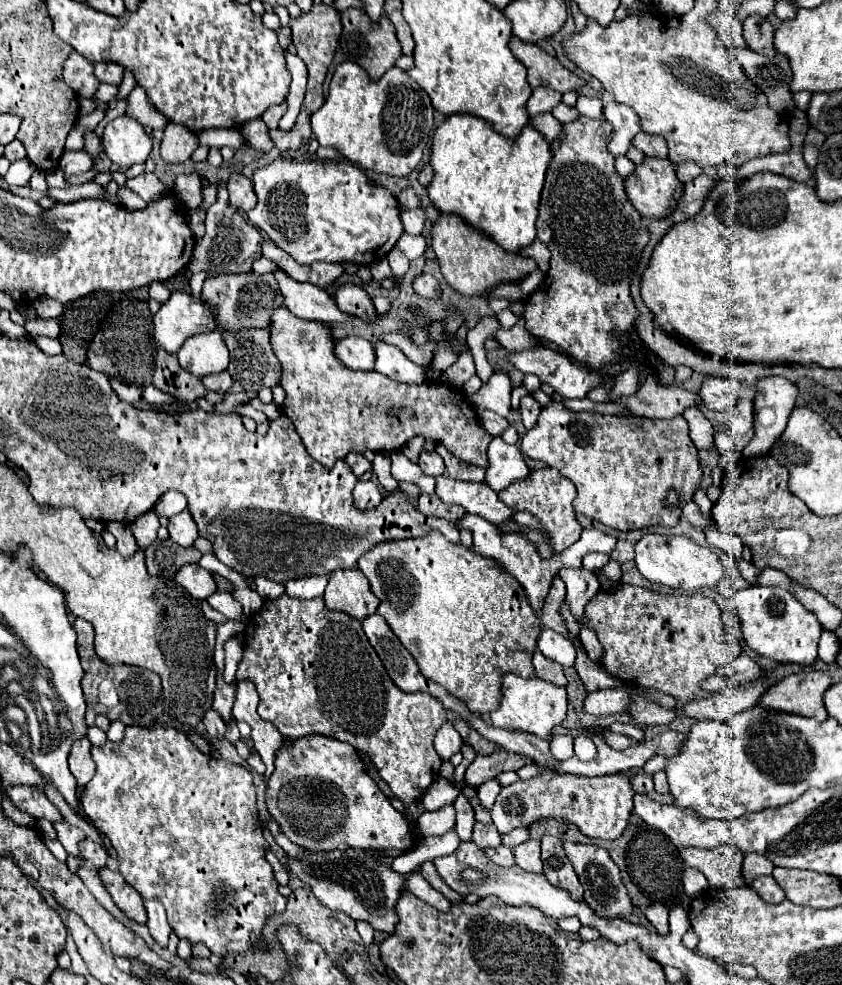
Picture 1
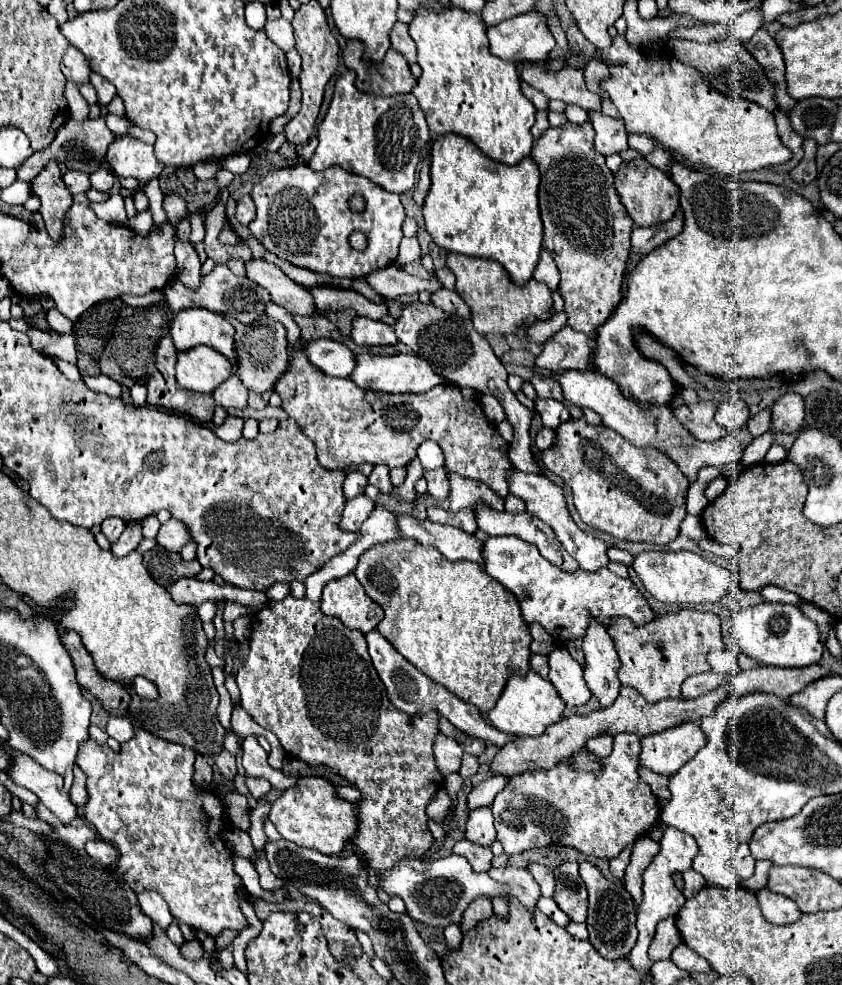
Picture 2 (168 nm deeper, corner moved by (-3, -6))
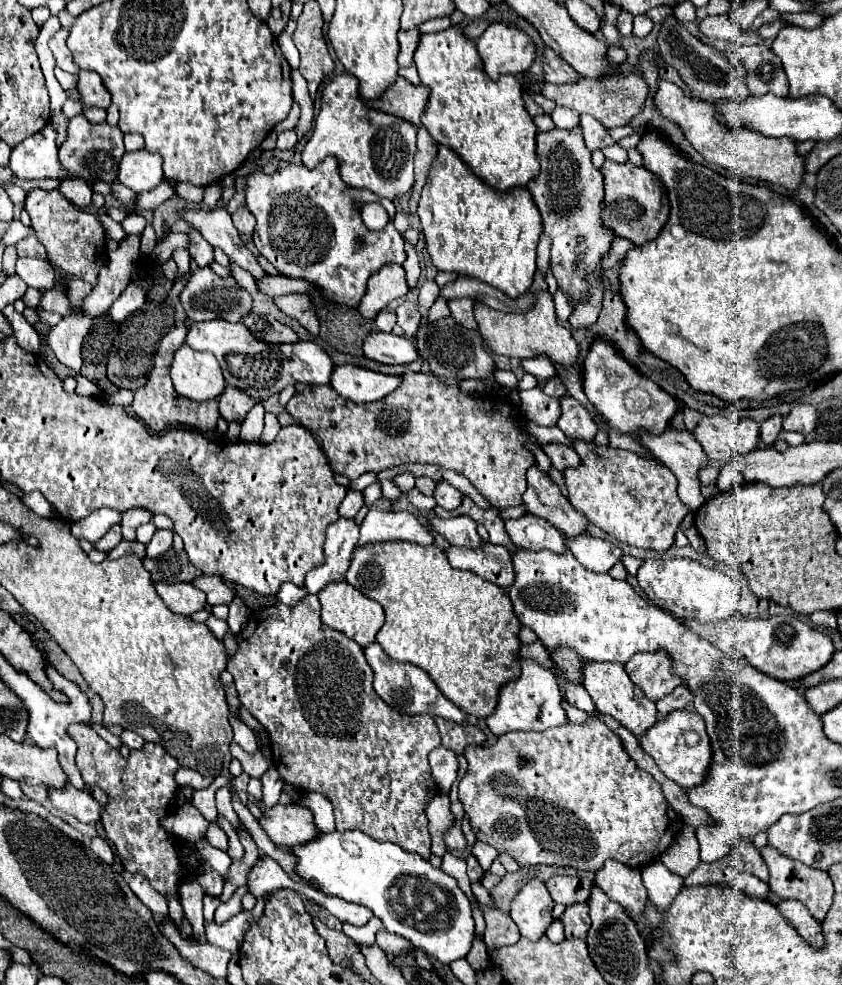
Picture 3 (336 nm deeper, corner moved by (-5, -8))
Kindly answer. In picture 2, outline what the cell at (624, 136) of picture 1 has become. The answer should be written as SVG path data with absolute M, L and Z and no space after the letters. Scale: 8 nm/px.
M588 112L590 124L596 132L594 136L594 148L602 156L608 154L620 154L628 148L628 132L624 130L624 124L620 120L614 120L610 116L604 116L602 112Z

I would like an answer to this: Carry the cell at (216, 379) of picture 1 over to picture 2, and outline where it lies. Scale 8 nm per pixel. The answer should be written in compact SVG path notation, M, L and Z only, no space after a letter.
M232 374L224 384L212 392L214 400L222 408L246 408L248 406L248 388L242 384L238 374Z

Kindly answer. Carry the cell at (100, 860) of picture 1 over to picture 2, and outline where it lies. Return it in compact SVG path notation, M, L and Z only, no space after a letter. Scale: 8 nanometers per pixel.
M102 838L90 840L90 842L86 844L86 852L88 852L94 860L98 860L100 864L106 864L106 866L110 866L112 862L116 862L116 858L118 858L116 848L114 848L112 844L108 844L106 840L102 840Z

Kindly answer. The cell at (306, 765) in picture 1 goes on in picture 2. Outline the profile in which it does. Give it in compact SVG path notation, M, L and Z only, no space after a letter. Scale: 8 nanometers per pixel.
M300 778L298 786L288 788L270 808L270 822L284 840L322 854L342 852L342 844L354 836L354 804L334 794L334 784L324 778Z

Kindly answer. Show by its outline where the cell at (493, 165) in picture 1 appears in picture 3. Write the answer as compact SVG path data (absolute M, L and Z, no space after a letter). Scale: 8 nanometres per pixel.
M440 146L438 156L428 172L428 182L420 196L418 216L422 220L428 254L438 270L478 278L506 292L510 298L516 298L530 290L536 272L536 246L544 232L544 224L540 222L540 212L536 210L532 194L526 190L526 186L498 192L496 188L490 188L482 178L478 178L452 148Z

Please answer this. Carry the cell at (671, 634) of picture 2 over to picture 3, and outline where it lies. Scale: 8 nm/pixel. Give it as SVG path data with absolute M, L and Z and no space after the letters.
M666 650L636 654L626 664L626 672L632 678L632 684L638 686L652 702L658 702L682 684L682 678L674 672L672 656Z

